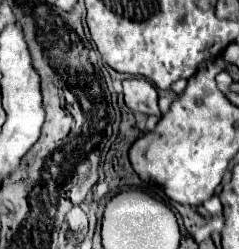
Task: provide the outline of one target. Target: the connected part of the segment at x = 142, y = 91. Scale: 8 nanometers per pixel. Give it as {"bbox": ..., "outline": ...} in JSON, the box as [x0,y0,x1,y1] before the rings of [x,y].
{"bbox":[122,78,160,116],"outline":[[[130,78],[130,80],[124,80],[122,84],[124,84],[126,106],[132,112],[160,116],[158,94],[156,94],[156,88],[148,80],[144,80],[144,78]]]}

